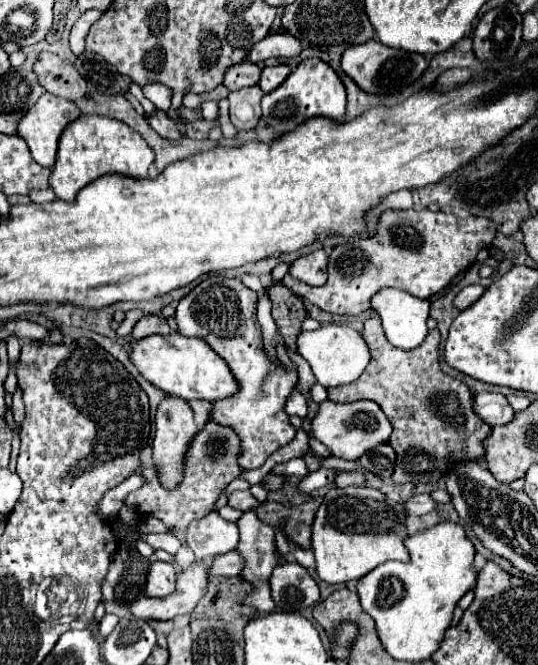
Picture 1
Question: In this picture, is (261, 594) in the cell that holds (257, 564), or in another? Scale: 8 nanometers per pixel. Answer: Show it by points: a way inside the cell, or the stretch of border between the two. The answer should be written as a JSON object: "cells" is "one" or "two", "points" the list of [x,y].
{"cells":"one","points":[[259,579]]}

